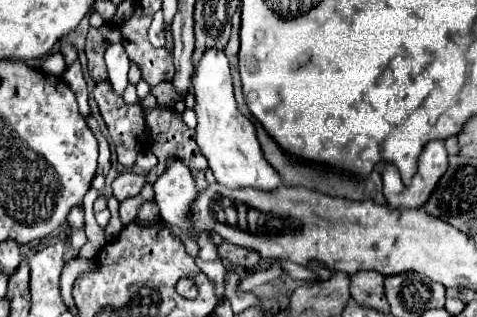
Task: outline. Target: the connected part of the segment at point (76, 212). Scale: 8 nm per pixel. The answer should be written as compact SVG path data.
M74 206L68 214L68 224L76 230L76 228L82 228L84 226L84 208L82 206Z

